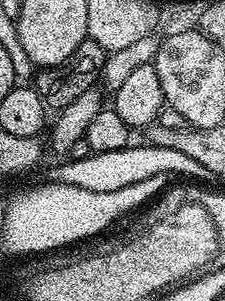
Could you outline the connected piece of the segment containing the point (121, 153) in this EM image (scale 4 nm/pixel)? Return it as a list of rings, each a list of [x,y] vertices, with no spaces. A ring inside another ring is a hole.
[[[148,143],[131,145],[125,150],[113,150],[108,153],[92,153],[86,158],[79,160],[64,160],[63,163],[51,168],[46,177],[48,182],[69,184],[89,191],[119,192],[129,184],[145,181],[146,178],[159,175],[191,175],[193,177],[208,176],[208,171],[197,163],[190,160],[185,153],[176,150],[162,149]]]

